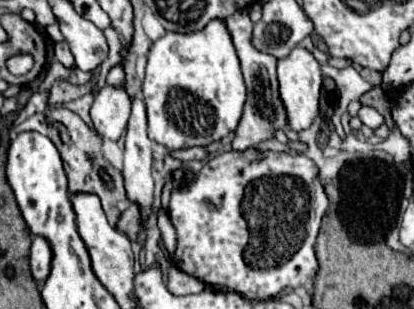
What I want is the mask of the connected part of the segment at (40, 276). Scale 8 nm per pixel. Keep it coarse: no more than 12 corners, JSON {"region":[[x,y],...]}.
{"region":[[32,238],[30,268],[36,280],[46,280],[52,248],[46,238]]}

